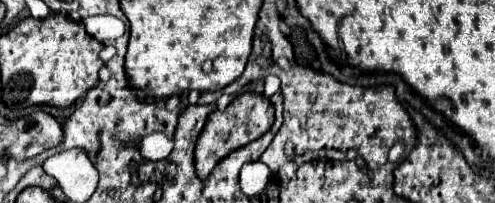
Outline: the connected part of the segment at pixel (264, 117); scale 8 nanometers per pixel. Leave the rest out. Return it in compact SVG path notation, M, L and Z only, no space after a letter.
M244 92L240 96L236 96L226 110L216 110L208 116L206 126L196 142L196 154L194 154L194 162L196 162L196 174L200 178L208 176L212 172L212 168L218 164L218 160L226 158L230 152L246 146L248 142L260 138L260 134L264 134L274 122L274 104L256 92Z

